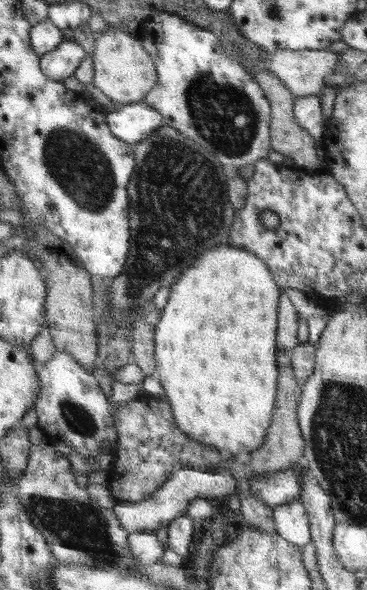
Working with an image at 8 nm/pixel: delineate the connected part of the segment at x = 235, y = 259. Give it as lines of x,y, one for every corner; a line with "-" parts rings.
221,245
210,251
204,252
197,259
192,268
180,275
179,280
169,288
167,306
160,314
160,320
156,323
154,333
154,361
156,361
156,377
159,379
165,396
171,403
174,410
175,424
184,433
200,444
213,446
223,455
240,453
250,453
258,447
263,446
267,431
269,430
270,416
272,416
275,399
278,398
278,314
279,314
280,288
276,285
275,278
272,277
271,270
267,263
262,261
256,254
248,252
246,249

